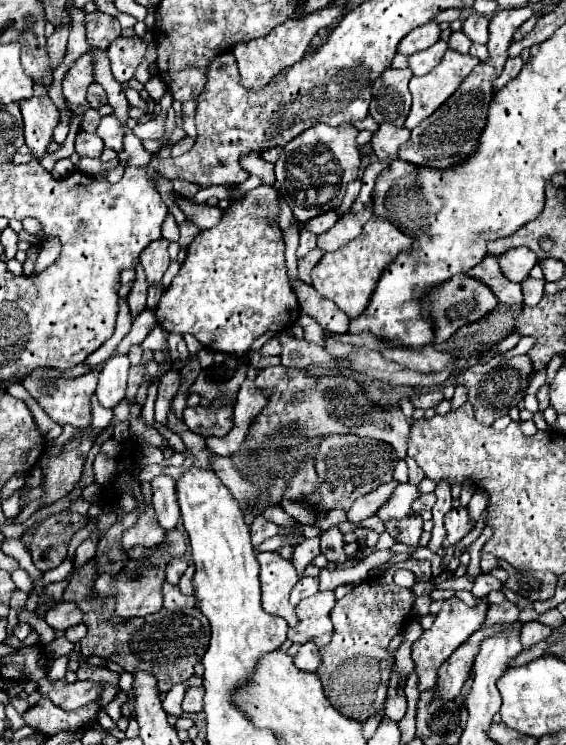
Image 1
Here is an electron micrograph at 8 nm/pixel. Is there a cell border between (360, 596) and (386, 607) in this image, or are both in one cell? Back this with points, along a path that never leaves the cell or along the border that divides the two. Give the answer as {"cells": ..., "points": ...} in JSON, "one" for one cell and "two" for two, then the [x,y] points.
{"cells":"one","points":[[373,602]]}

